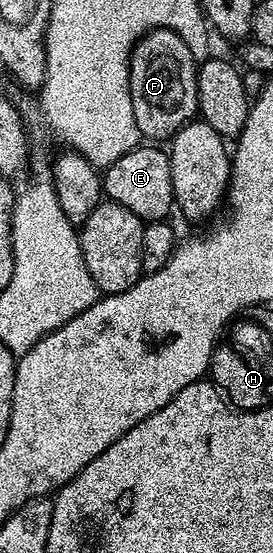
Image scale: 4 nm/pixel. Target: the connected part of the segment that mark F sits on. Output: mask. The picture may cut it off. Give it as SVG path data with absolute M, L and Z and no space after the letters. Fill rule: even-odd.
M155 28L134 46L128 63L130 102L134 106L134 122L145 141L171 141L179 128L197 119L200 110L197 71L198 62L190 54L190 46L174 30Z

